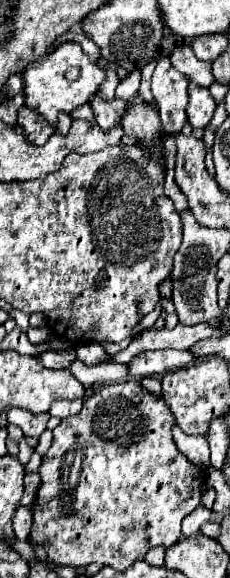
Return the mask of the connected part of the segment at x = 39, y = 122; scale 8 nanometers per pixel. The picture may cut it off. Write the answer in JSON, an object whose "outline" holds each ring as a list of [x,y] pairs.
{"outline":[[[21,106],[17,124],[25,128],[25,138],[37,146],[43,146],[55,132],[55,126],[51,126],[43,116],[39,116],[35,110],[27,106]]]}

